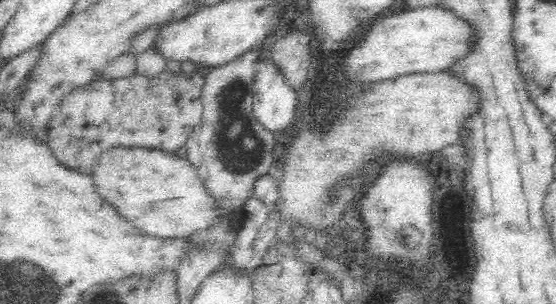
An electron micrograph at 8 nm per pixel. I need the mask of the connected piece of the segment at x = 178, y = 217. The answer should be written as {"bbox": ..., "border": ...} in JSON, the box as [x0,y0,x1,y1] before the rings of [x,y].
{"bbox":[91,147,215,237],"border":[[[113,147],[97,155],[91,169],[92,185],[104,202],[111,203],[113,210],[117,209],[133,227],[153,237],[187,237],[191,231],[197,231],[199,225],[206,226],[210,218],[215,218],[212,215],[215,202],[201,195],[203,189],[199,187],[199,179],[195,179],[182,153],[171,154],[145,147]]]}

